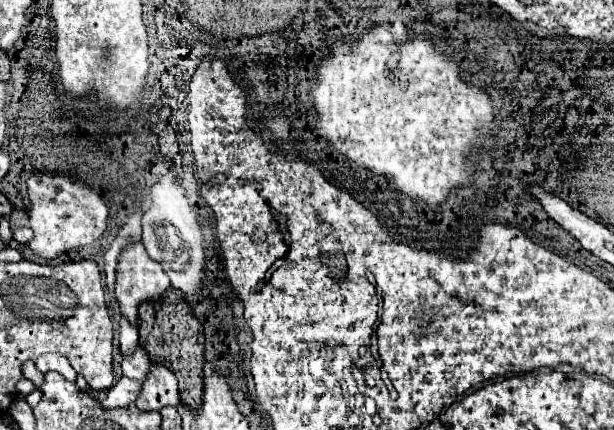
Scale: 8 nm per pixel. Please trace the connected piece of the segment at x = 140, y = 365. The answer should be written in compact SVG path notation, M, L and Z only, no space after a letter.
M138 347L138 351L132 357L124 357L122 371L124 371L126 377L130 377L130 379L134 379L138 383L144 383L146 381L146 375L150 371L150 359L142 351L142 347Z

